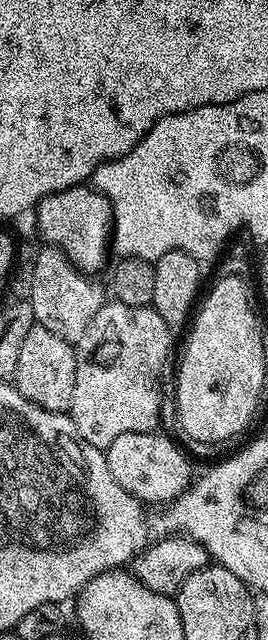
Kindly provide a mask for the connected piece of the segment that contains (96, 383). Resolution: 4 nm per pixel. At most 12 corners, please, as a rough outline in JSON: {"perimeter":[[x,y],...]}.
{"perimeter":[[104,302],[74,344],[91,447],[158,428],[173,328]]}

